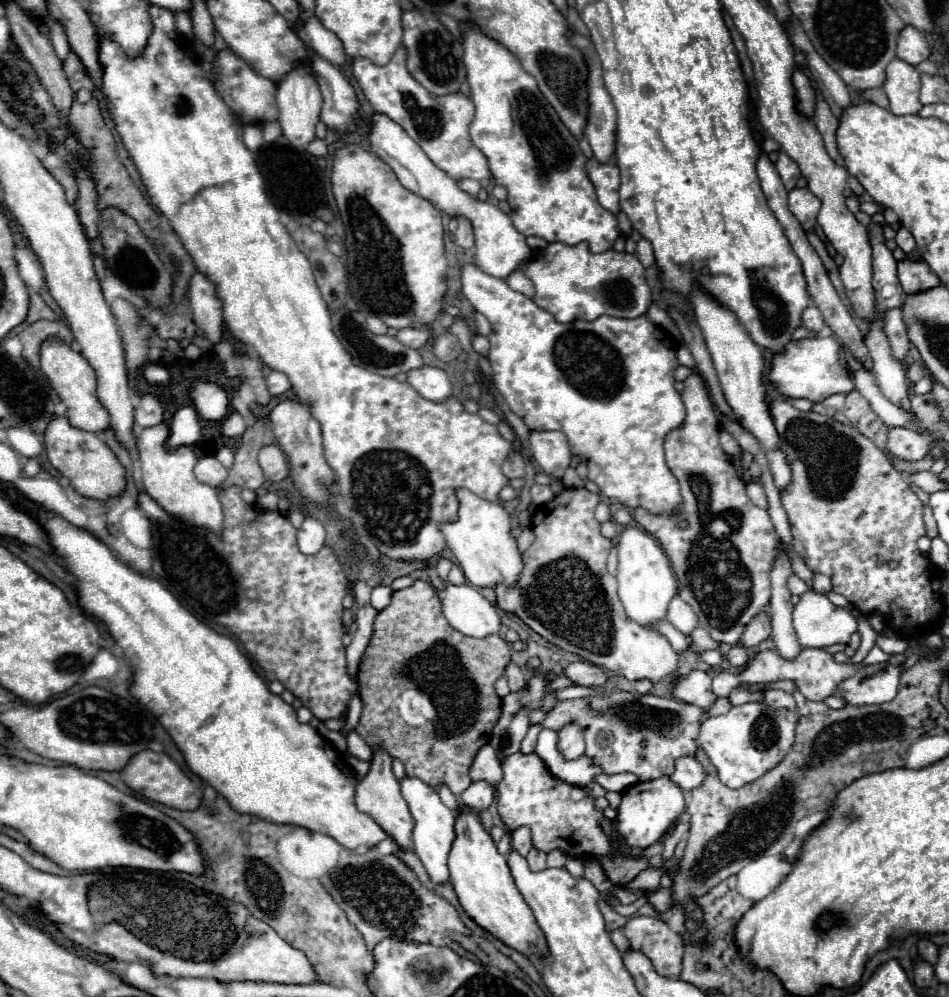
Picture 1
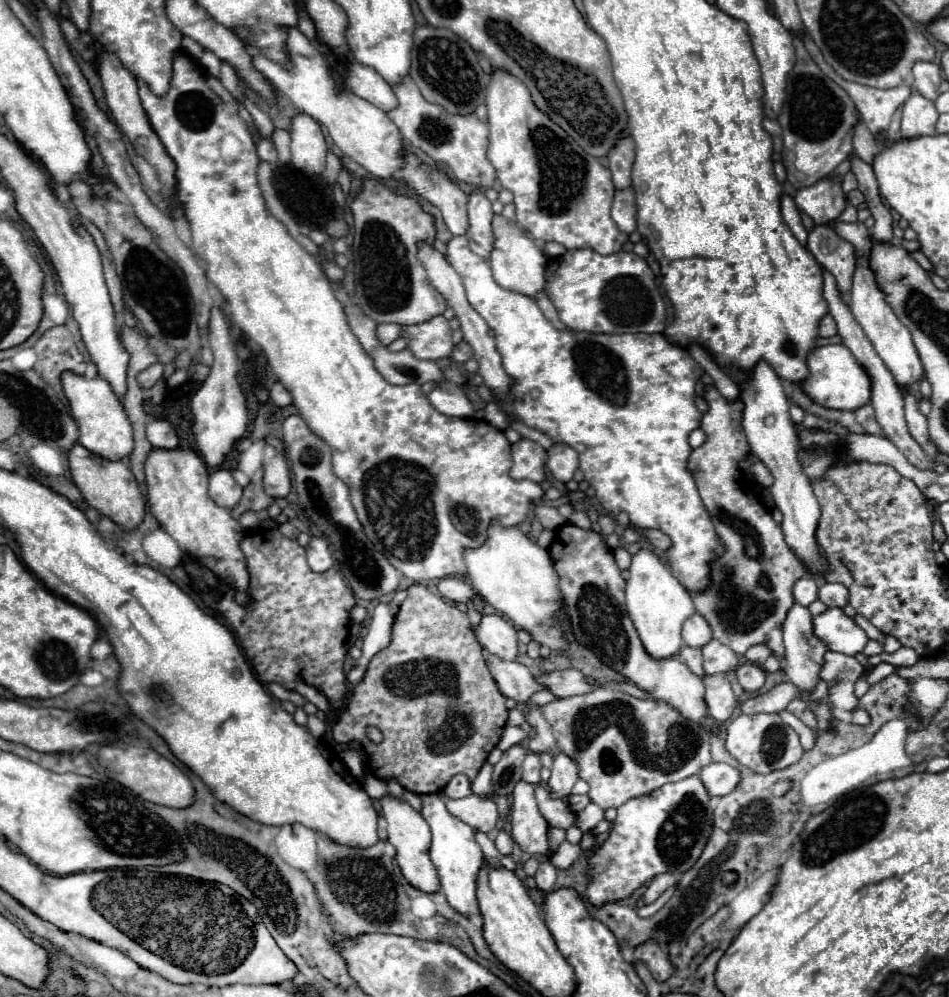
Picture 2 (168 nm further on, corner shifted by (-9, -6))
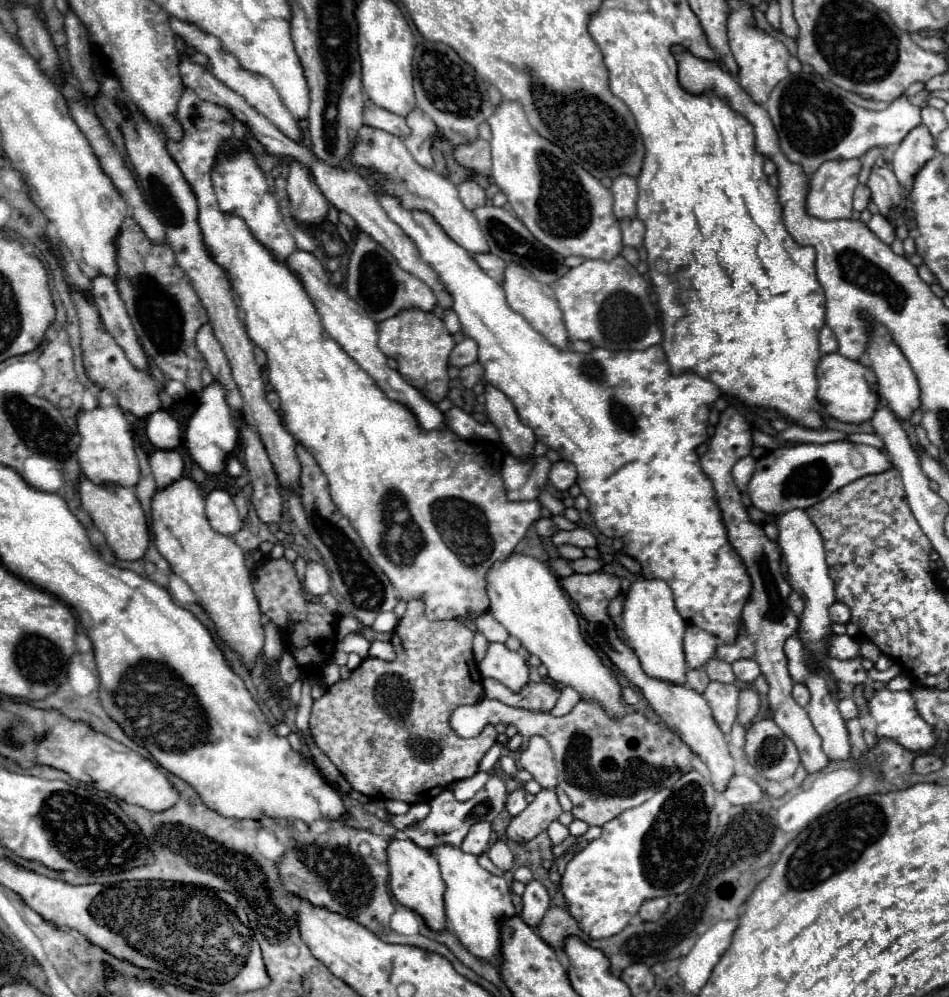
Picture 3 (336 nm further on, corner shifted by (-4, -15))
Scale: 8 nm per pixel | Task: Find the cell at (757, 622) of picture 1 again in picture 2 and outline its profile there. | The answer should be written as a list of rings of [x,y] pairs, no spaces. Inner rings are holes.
[[[765,644],[751,646],[751,648],[745,652],[745,658],[747,658],[751,664],[763,664],[769,656],[771,656],[771,650],[769,650]]]

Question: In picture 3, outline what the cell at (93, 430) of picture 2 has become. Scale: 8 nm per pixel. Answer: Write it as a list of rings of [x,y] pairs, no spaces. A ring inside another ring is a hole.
[[[116,405],[96,407],[92,411],[78,411],[76,429],[80,435],[78,463],[82,473],[94,483],[118,483],[122,487],[132,487],[138,483],[140,468],[134,453],[134,435],[128,417]]]

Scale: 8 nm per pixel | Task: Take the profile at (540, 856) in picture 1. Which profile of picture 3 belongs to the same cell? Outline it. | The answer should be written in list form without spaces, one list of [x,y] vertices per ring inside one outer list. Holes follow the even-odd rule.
[[[530,881],[522,895],[522,903],[524,903],[524,909],[522,909],[520,917],[530,927],[536,927],[540,923],[542,915],[546,913],[546,909],[550,907],[550,895],[540,881]]]

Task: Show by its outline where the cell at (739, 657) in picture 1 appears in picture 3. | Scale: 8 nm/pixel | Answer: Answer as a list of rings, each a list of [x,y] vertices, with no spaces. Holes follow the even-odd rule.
[[[742,689],[740,699],[738,699],[738,721],[744,727],[748,727],[752,723],[752,719],[756,717],[758,707],[760,707],[758,693],[754,689]]]

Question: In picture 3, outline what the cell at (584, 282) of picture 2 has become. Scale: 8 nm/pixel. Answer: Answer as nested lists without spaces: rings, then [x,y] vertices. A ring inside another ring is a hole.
[[[618,255],[612,261],[596,261],[586,259],[582,265],[572,267],[564,279],[558,279],[556,283],[550,283],[560,311],[562,321],[566,325],[570,339],[588,341],[594,347],[606,347],[606,349],[648,349],[652,345],[658,345],[662,341],[662,331],[658,327],[658,311],[648,299],[648,283],[646,279],[632,267],[622,255]]]

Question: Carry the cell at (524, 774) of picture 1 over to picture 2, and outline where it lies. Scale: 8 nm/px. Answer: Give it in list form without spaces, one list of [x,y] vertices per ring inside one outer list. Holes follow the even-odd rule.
[[[517,782],[513,790],[511,834],[519,848],[531,856],[551,854],[547,840],[547,820],[541,816],[535,800],[535,784]]]

